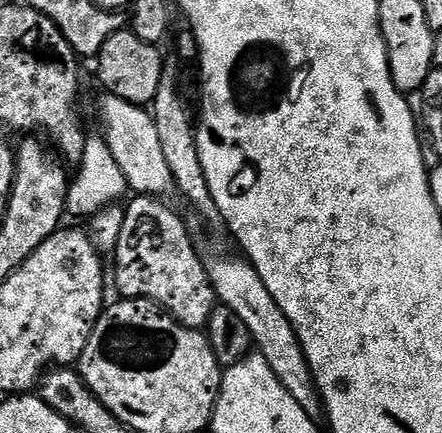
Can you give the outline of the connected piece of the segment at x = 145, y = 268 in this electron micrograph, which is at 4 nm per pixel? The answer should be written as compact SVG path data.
M137 195L130 205L124 206L125 218L119 231L115 256L117 256L117 289L122 298L146 297L160 305L169 316L175 318L183 327L204 330L209 324L211 311L215 304L213 285L205 270L203 257L197 254L189 229L181 222L181 217L173 209L168 209L164 200L156 197Z

